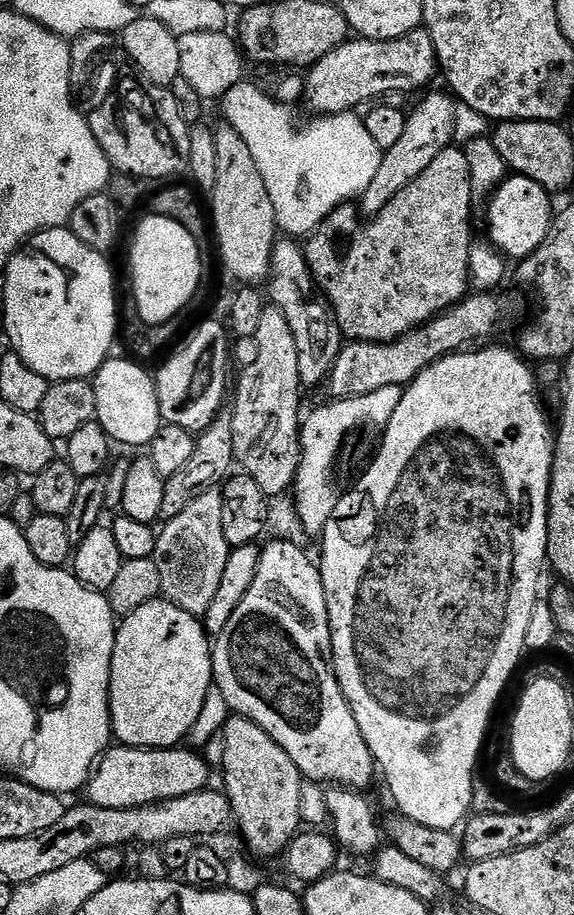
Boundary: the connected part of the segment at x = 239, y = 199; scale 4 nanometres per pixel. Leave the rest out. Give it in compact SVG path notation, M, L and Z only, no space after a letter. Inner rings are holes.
M224 122L221 123L221 128L215 129L215 133L214 150L218 150L218 178L214 178L214 186L210 190L210 224L216 227L220 260L224 263L225 270L244 280L240 282L245 285L256 286L267 281L272 272L272 247L278 239L274 202L270 202L266 182L262 182L262 174L254 162L254 154L250 154L250 146L242 142L238 130Z

